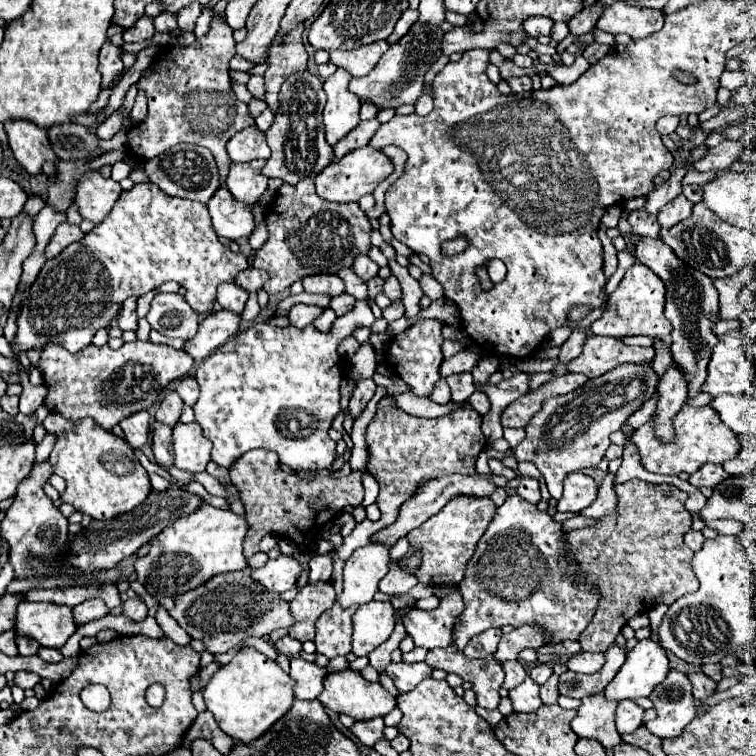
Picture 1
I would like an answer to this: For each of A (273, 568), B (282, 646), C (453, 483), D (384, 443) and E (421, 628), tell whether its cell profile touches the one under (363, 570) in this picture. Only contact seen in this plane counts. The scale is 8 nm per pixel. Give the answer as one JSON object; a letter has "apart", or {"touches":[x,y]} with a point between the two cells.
{"A":"apart","B":"apart","C":{"touches":[382,542]},"D":{"touches":[356,548]},"E":"apart"}

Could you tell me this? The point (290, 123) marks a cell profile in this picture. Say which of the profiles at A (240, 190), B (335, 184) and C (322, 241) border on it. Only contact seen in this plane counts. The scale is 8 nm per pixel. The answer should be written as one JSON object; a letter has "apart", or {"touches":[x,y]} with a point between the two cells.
{"A":{"touches":[262,169]},"B":{"touches":[324,168]},"C":{"touches":[298,182]}}

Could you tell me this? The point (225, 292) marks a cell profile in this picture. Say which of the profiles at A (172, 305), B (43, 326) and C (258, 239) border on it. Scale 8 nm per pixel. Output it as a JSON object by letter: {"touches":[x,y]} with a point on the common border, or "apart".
{"A":"apart","B":{"touches":[221,284]},"C":"apart"}

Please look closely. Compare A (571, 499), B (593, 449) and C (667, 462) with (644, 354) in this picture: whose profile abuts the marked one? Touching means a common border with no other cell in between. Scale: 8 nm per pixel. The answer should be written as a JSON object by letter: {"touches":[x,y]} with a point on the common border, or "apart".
{"A":"apart","B":{"touches":[617,366]},"C":"apart"}

